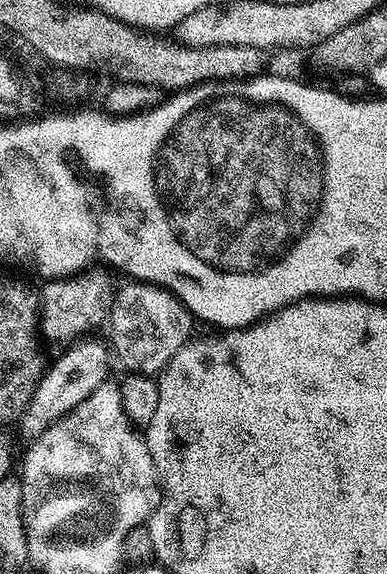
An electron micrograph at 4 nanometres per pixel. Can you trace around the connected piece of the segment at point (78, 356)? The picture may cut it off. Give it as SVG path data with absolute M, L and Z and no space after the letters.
M84 338L71 343L50 368L43 371L43 376L38 380L33 390L29 404L19 416L16 427L19 428L25 443L31 444L61 417L66 416L75 409L80 402L84 402L90 394L107 381L108 364L112 362L109 347L92 338Z

